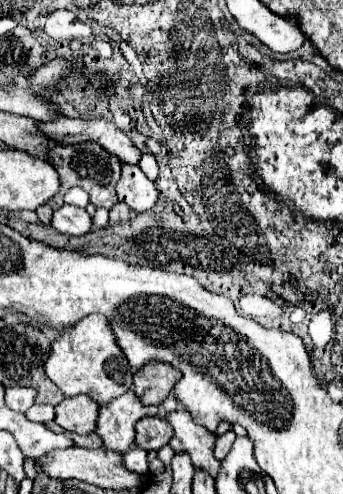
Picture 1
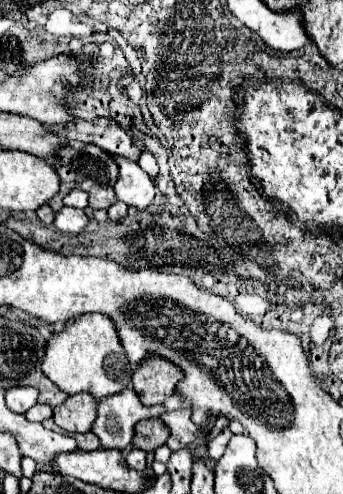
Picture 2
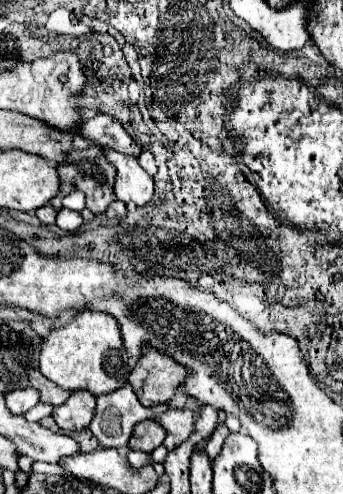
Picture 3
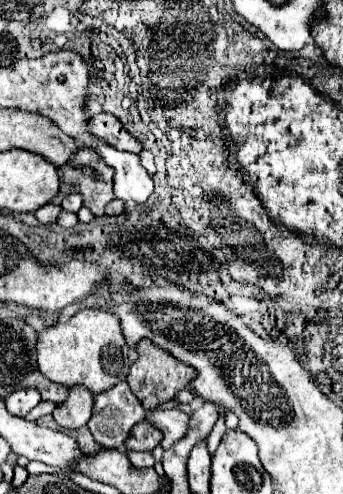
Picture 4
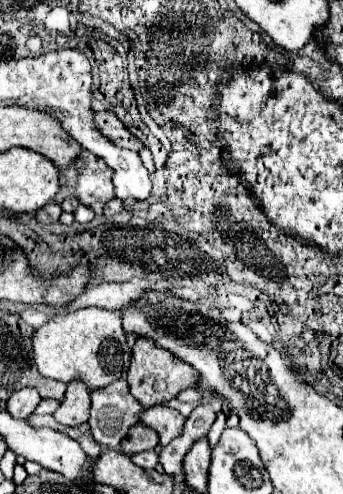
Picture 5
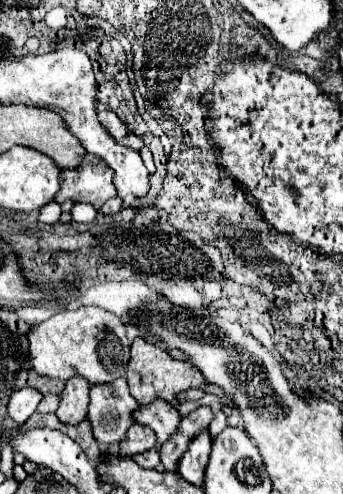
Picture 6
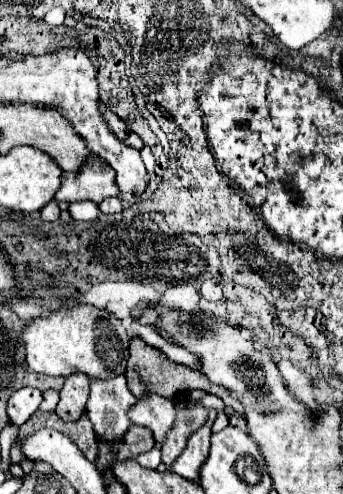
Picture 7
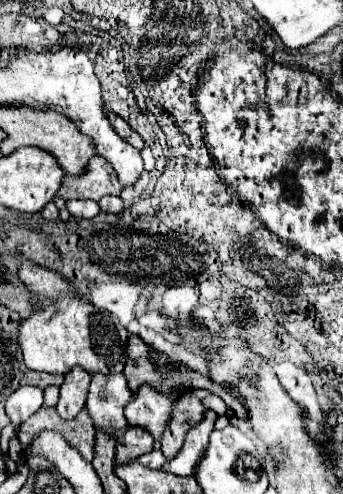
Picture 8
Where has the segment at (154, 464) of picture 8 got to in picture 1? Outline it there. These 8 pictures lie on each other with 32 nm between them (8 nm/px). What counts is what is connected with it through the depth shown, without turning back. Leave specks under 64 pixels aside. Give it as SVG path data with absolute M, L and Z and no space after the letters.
M132 446L132 448L124 454L124 466L126 466L128 470L134 470L134 472L148 472L146 450Z

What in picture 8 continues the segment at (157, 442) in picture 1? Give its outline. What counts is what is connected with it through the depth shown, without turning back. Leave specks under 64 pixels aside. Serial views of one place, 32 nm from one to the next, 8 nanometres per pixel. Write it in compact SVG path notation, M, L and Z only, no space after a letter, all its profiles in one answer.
M130 426L126 428L126 432L122 434L122 438L116 444L116 464L128 464L132 460L138 460L142 454L152 450L152 436L148 430L144 428L136 428Z

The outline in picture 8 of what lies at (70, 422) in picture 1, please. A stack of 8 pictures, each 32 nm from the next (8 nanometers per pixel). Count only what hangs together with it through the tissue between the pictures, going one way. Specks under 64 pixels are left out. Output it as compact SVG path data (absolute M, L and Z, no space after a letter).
M72 368L72 372L64 376L64 384L60 386L60 398L56 404L56 410L64 420L72 420L84 408L90 378L92 376L84 372L84 368Z

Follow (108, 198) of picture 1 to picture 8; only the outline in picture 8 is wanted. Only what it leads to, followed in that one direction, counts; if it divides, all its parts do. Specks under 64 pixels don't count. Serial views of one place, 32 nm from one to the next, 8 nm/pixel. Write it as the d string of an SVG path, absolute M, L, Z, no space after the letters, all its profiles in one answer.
M94 156L90 160L90 170L82 176L64 176L62 188L58 190L58 196L64 200L70 198L90 198L90 200L100 200L102 196L120 194L120 180L116 180L116 170L102 158Z

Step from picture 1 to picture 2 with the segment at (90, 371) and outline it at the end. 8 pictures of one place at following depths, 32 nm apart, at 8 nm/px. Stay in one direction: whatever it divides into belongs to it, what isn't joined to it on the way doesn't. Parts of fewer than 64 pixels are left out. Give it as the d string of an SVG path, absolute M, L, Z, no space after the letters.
M90 312L70 322L70 328L52 334L44 348L42 372L70 396L90 392L94 398L104 398L130 386L132 366L128 366L128 356L124 348L120 348L112 318Z

